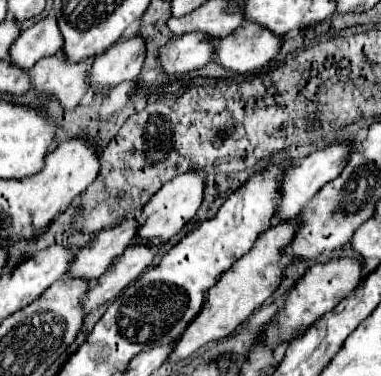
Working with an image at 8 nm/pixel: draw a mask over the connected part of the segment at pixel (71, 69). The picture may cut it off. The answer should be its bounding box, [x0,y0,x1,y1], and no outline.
[29,52,91,110]

